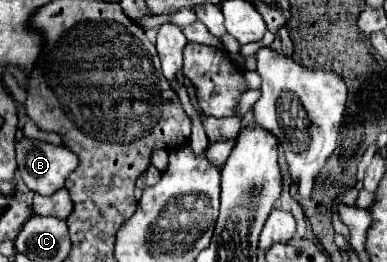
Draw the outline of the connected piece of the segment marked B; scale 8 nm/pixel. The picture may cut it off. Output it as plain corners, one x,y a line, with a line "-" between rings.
35,138
17,140
17,174
29,190
53,194
63,188
67,176
77,168
79,160
65,146
55,146

